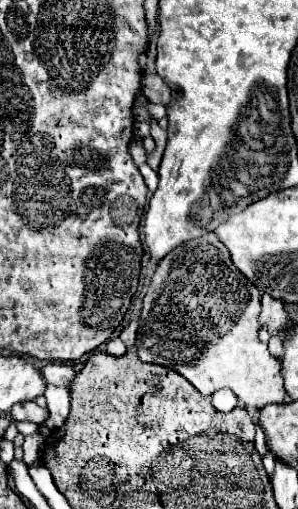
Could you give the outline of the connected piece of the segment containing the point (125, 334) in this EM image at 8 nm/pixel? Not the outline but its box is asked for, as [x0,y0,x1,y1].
[121,318,139,348]

